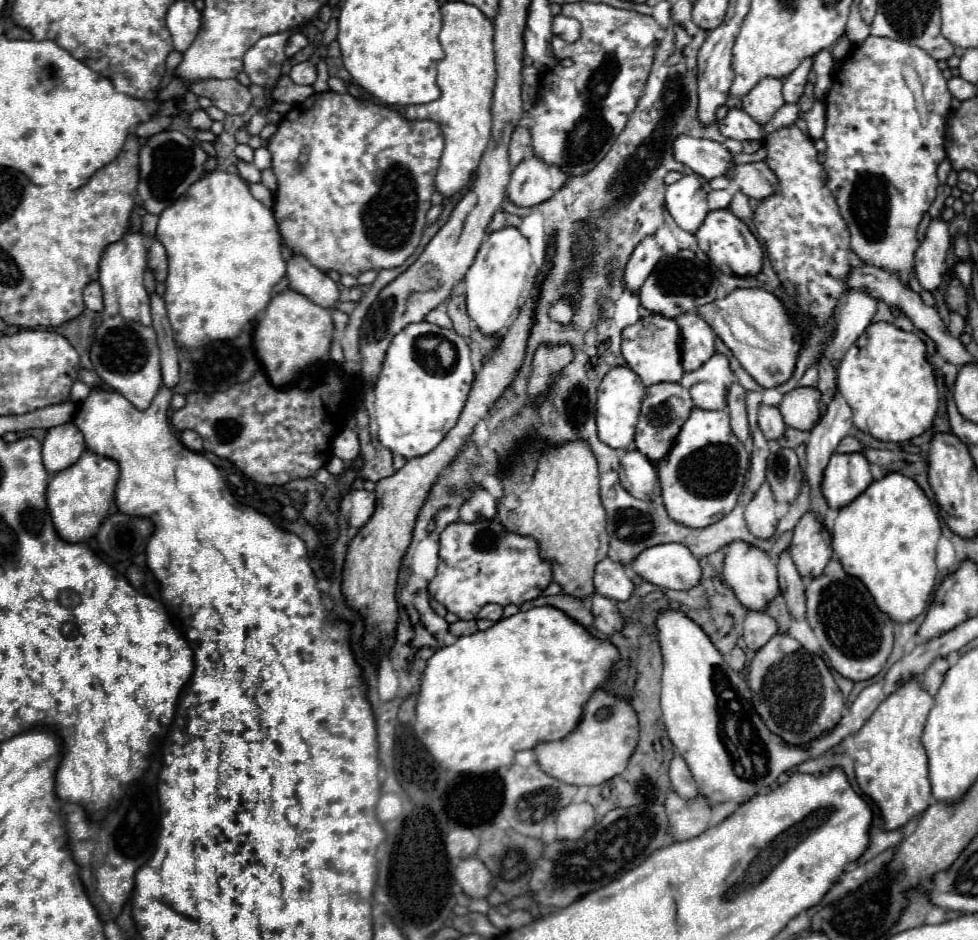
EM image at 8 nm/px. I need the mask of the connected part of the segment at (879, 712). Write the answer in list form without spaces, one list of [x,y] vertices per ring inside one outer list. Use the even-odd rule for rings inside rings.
[[[919,676],[899,680],[897,690],[889,694],[871,714],[871,718],[853,734],[855,746],[869,752],[869,762],[855,762],[859,788],[879,806],[887,830],[901,828],[931,802],[927,754],[921,744],[921,734],[931,708],[933,696],[923,690]]]

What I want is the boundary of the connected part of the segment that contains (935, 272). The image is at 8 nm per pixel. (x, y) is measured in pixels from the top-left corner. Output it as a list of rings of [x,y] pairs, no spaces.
[[[933,218],[925,238],[915,252],[915,274],[925,290],[935,290],[947,272],[947,250],[951,246],[949,226],[941,218]]]

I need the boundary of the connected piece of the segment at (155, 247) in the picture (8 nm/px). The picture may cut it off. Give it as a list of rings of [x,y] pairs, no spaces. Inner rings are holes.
[[[153,240],[149,244],[149,268],[153,270],[157,282],[163,282],[167,278],[167,254],[159,240]]]

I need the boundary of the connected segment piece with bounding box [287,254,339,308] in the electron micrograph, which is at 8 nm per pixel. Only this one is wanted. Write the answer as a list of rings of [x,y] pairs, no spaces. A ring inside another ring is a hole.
[[[293,254],[287,262],[289,288],[303,292],[309,300],[323,308],[331,308],[339,300],[337,284],[319,268],[315,268],[303,254]]]

